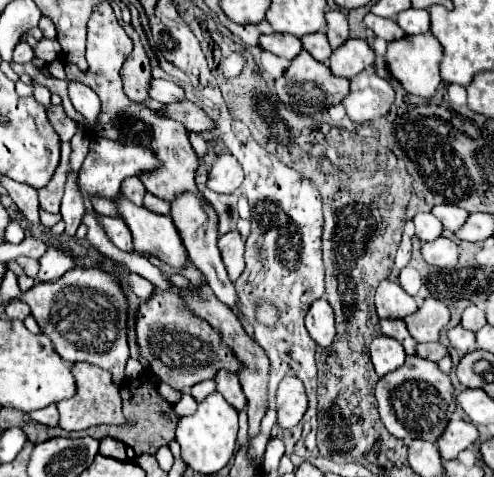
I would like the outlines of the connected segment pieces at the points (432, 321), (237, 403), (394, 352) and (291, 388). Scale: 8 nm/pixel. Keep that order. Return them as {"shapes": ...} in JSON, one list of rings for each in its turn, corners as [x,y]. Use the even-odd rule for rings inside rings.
{"shapes":[[[[430,297],[430,299],[424,299],[422,307],[410,317],[406,317],[404,321],[410,335],[418,343],[438,341],[442,327],[446,327],[446,323],[450,321],[450,311],[442,301]]],[[[220,369],[218,375],[216,375],[216,389],[222,393],[222,397],[232,405],[236,407],[238,411],[242,411],[246,407],[246,395],[238,383],[238,375],[236,373],[230,373],[226,369]]],[[[380,335],[370,343],[370,357],[372,357],[378,377],[384,377],[386,373],[404,365],[406,353],[398,341],[394,341],[386,335]]],[[[284,377],[278,385],[276,409],[278,409],[278,425],[282,429],[290,429],[300,423],[308,407],[304,385],[296,377]]]]}

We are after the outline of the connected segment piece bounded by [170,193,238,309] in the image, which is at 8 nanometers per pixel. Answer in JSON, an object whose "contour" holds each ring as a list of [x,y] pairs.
{"contour":[[[186,193],[186,195],[178,195],[178,199],[174,199],[172,203],[172,221],[184,241],[184,247],[188,251],[188,257],[190,261],[204,273],[210,289],[214,291],[214,295],[226,303],[230,309],[236,309],[238,307],[238,299],[236,299],[236,291],[234,291],[234,285],[232,281],[228,279],[228,273],[224,269],[224,263],[222,263],[222,257],[220,257],[220,251],[218,251],[218,219],[216,219],[216,213],[214,209],[202,201],[198,195],[194,193]]]}

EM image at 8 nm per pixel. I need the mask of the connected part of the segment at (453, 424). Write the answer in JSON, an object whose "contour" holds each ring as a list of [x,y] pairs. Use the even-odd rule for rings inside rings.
{"contour":[[[454,419],[448,423],[444,435],[438,439],[438,449],[442,459],[456,459],[460,451],[464,451],[468,445],[472,445],[478,439],[478,429],[476,425],[464,421],[464,419]]]}

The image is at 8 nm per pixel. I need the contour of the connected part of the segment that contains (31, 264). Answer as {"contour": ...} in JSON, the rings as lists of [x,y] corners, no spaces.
{"contour":[[[20,256],[16,261],[18,262],[18,265],[26,271],[26,275],[28,275],[28,277],[36,277],[36,273],[38,273],[38,261],[36,261],[36,259]]]}

